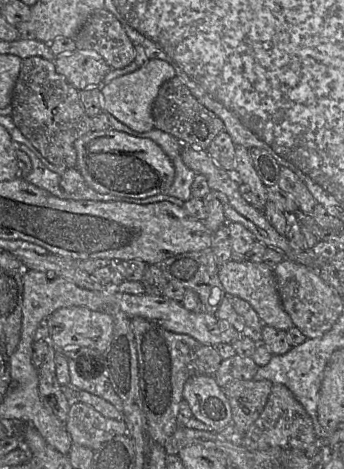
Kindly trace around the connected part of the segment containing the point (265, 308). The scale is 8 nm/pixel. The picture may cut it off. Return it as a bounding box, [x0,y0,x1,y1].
[218,261,294,332]

